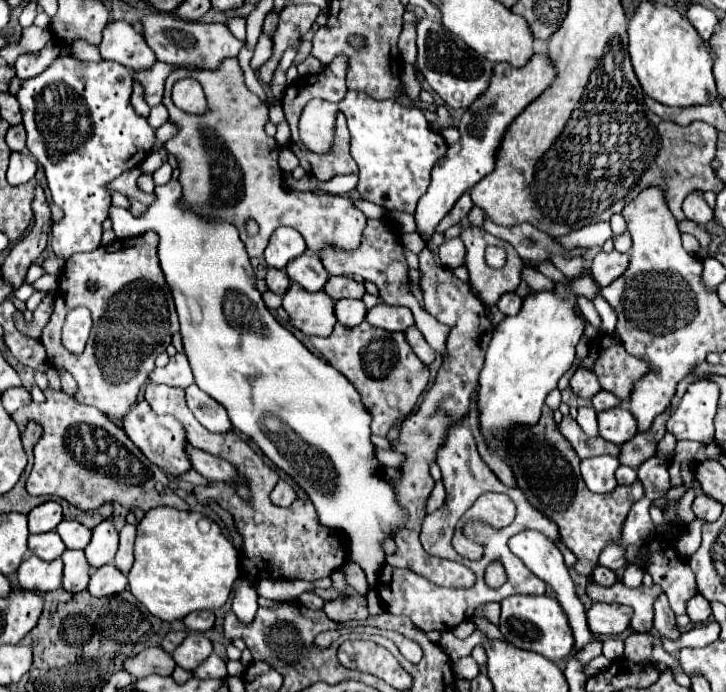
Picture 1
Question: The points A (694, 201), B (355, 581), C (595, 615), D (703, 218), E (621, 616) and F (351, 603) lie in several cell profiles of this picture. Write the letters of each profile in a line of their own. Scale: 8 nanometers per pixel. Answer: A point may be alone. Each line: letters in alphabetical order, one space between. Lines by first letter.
A D
B
C E
F

